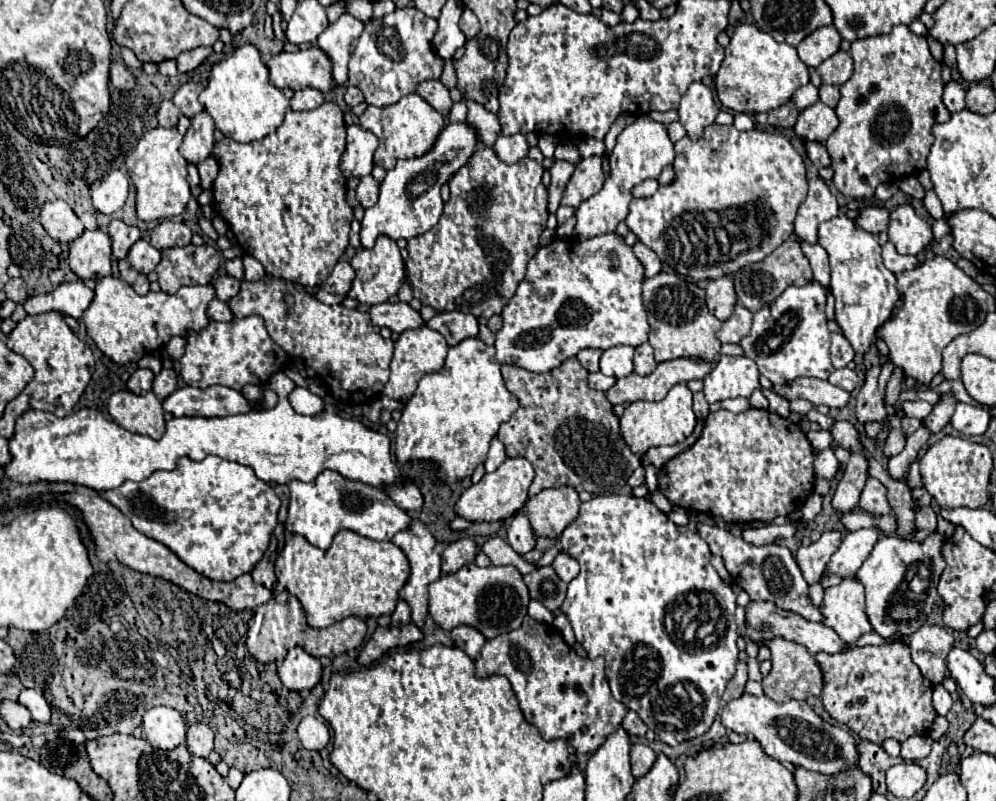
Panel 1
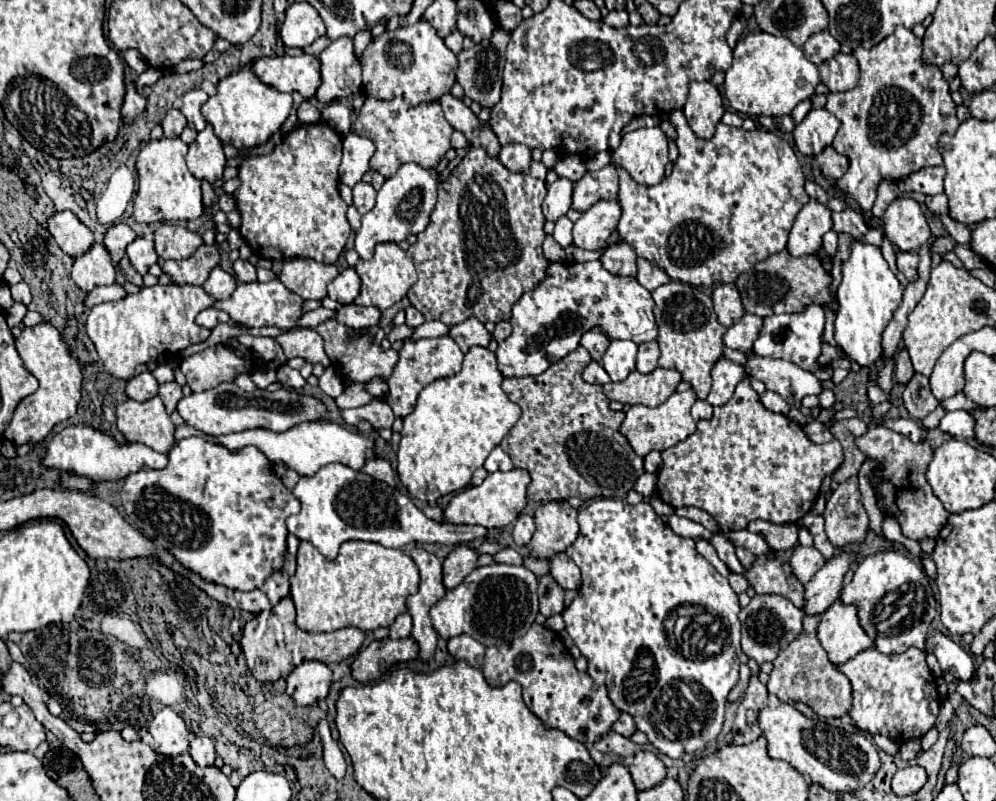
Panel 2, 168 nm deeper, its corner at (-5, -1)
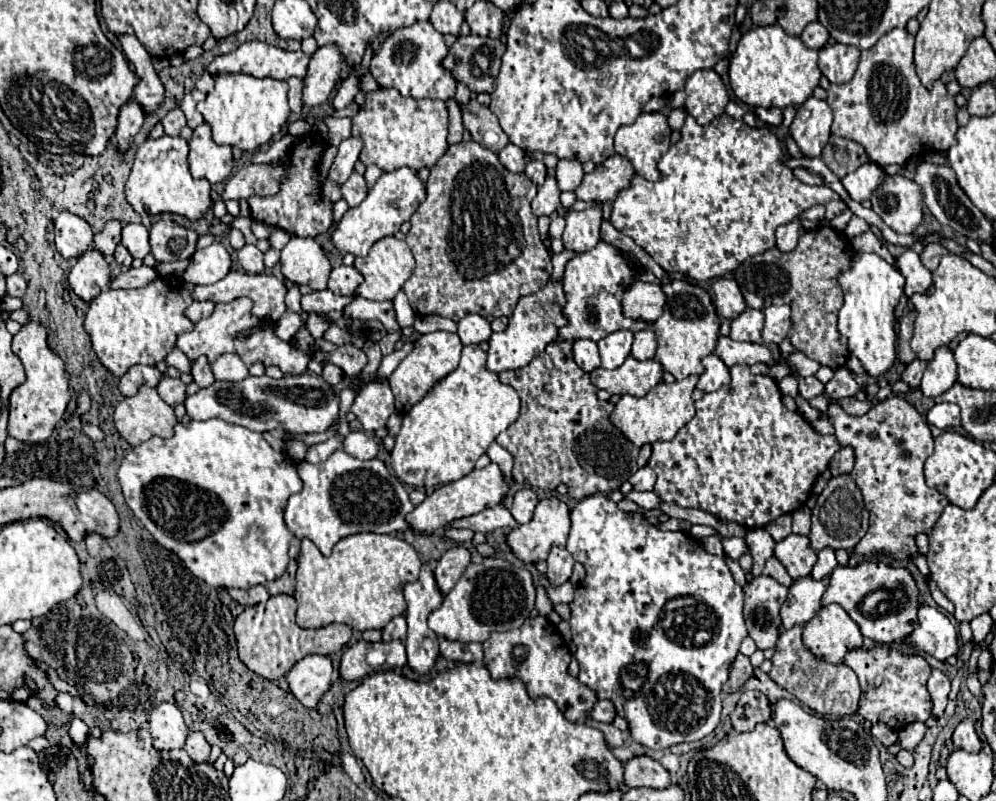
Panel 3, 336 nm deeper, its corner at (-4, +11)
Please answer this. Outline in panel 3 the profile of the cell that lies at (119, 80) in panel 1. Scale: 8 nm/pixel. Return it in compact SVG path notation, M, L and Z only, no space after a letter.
M130 98L122 108L120 108L120 114L118 114L118 128L116 128L116 140L118 140L118 148L124 150L130 146L134 134L140 130L142 126L142 120L144 120L144 110L142 106Z

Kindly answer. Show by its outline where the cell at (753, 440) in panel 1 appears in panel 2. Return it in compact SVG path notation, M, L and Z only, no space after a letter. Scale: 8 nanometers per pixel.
M743 378L727 404L715 406L709 420L699 420L697 430L687 440L663 450L661 458L663 464L657 472L657 494L663 502L673 508L701 508L709 512L723 530L741 530L757 518L773 524L795 524L809 514L819 496L823 478L831 476L843 462L843 448L839 440L829 444L813 444L803 428L791 418L767 410L761 404L759 394L751 388L749 378Z

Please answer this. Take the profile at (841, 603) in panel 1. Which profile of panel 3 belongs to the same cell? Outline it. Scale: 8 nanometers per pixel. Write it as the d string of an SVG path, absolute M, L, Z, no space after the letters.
M838 604L822 606L804 626L804 646L832 664L840 664L844 654L862 646L860 626Z

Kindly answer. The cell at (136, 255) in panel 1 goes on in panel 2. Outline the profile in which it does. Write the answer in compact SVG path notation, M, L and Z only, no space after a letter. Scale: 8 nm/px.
M135 238L129 246L127 246L127 258L131 260L133 268L143 276L147 274L147 270L157 262L157 254L153 248L153 240L147 238Z

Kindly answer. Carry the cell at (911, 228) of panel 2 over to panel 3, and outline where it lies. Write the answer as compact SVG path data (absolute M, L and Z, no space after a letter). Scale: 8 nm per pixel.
M886 176L886 182L874 190L872 198L872 210L898 234L912 234L920 222L922 222L922 192L920 186L914 180L908 180L904 176Z

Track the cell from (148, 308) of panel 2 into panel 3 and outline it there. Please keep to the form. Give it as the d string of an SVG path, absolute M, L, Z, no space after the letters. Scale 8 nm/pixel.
M156 278L144 288L136 290L102 290L88 308L84 328L90 334L94 352L98 354L98 360L108 368L114 376L124 376L130 366L134 364L148 364L154 366L156 362L164 360L166 354L176 346L176 340L180 334L194 330L194 322L186 318L186 308L194 302L192 298L194 284L182 280L182 278Z

